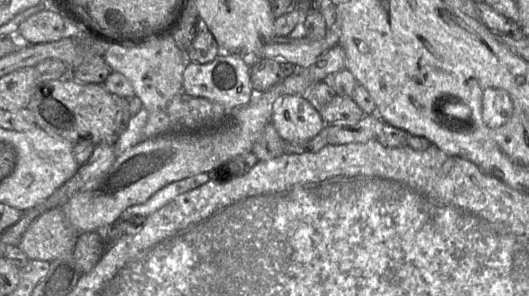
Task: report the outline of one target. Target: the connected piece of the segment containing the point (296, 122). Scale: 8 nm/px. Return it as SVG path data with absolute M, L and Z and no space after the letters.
M301 95L280 98L273 109L271 123L287 144L312 139L327 125L319 111Z

